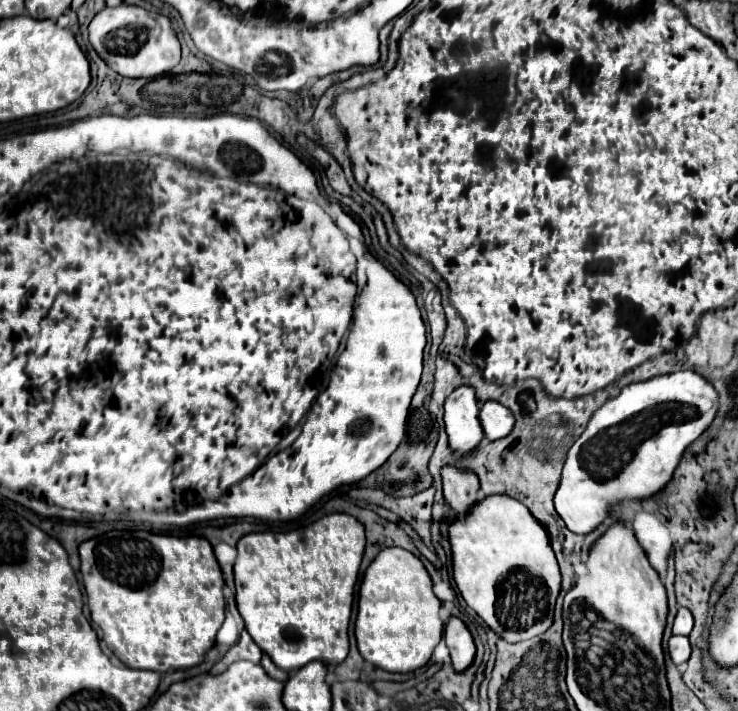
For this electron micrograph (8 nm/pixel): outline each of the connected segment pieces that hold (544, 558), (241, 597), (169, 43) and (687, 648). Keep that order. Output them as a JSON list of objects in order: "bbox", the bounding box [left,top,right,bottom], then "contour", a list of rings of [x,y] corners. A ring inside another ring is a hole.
[{"bbox":[441,465,561,643],"contour":[[[443,465],[441,481],[445,501],[455,513],[465,513],[467,507],[471,507],[463,519],[455,519],[449,525],[453,579],[465,603],[509,643],[533,639],[545,633],[553,623],[561,573],[543,525],[521,501],[509,495],[489,495],[479,499],[479,479],[471,469]],[[527,569],[531,573],[527,573]],[[493,595],[499,595],[499,601],[497,597],[493,601]]]},{"bbox":[233,513,363,673],"contour":[[[345,513],[325,515],[323,519],[291,533],[251,533],[237,543],[237,559],[233,565],[237,609],[251,639],[279,669],[295,673],[311,661],[325,661],[327,667],[335,667],[345,661],[349,653],[347,627],[353,605],[353,587],[363,551],[363,525]]]},{"bbox":[89,5,181,77],"contour":[[[119,5],[105,7],[89,23],[89,41],[97,55],[123,77],[157,77],[171,71],[181,61],[181,43],[173,31],[171,19],[143,7]]]},{"bbox":[669,637,691,665],"contour":[[[671,637],[669,639],[669,655],[671,655],[671,661],[675,665],[681,665],[689,659],[691,655],[691,645],[689,645],[689,639],[687,637]]]}]

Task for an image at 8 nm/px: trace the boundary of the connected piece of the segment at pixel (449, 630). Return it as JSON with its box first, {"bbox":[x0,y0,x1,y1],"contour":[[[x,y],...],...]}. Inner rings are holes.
{"bbox":[445,617,475,669],"contour":[[[449,617],[445,625],[445,643],[451,651],[453,669],[467,669],[475,657],[475,643],[469,629],[463,625],[461,619]]]}

